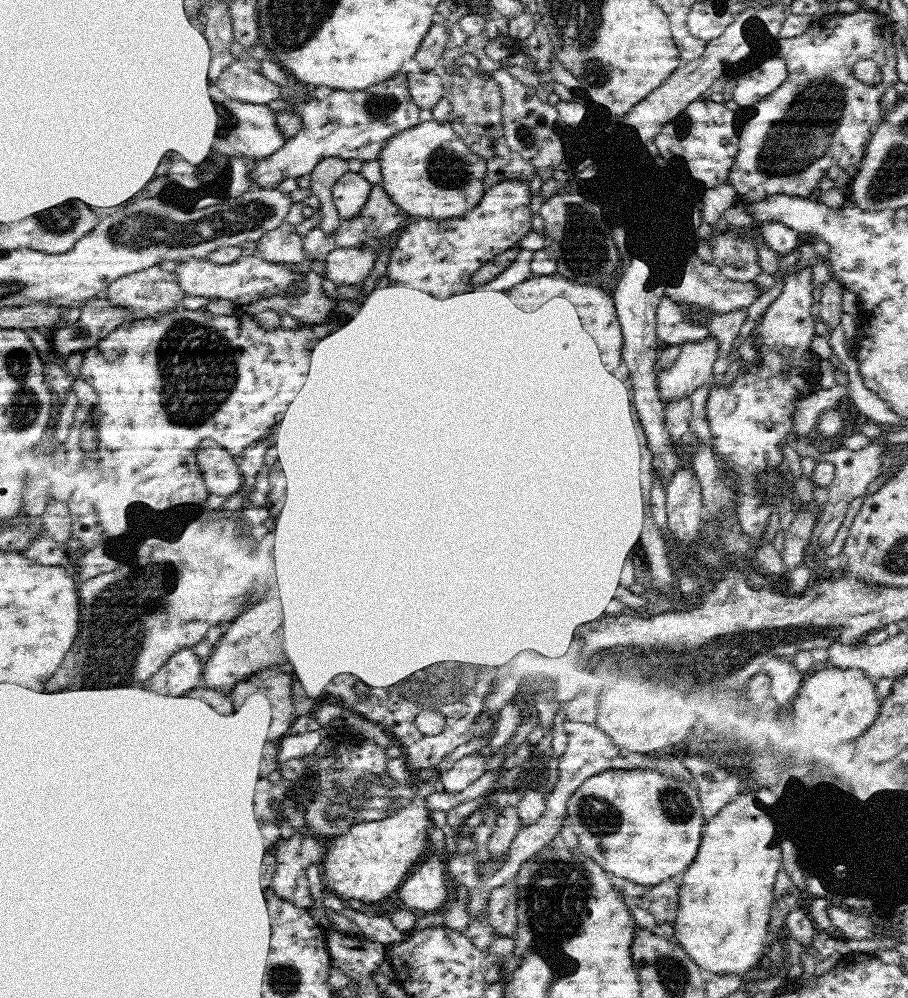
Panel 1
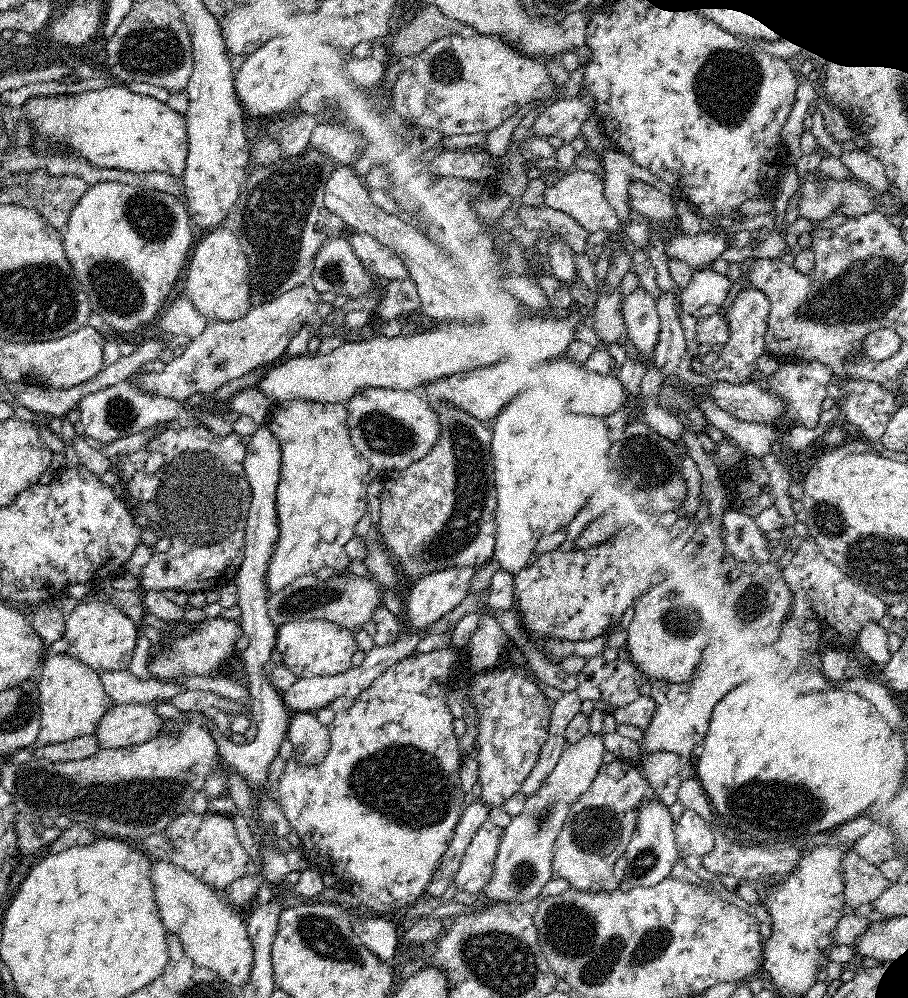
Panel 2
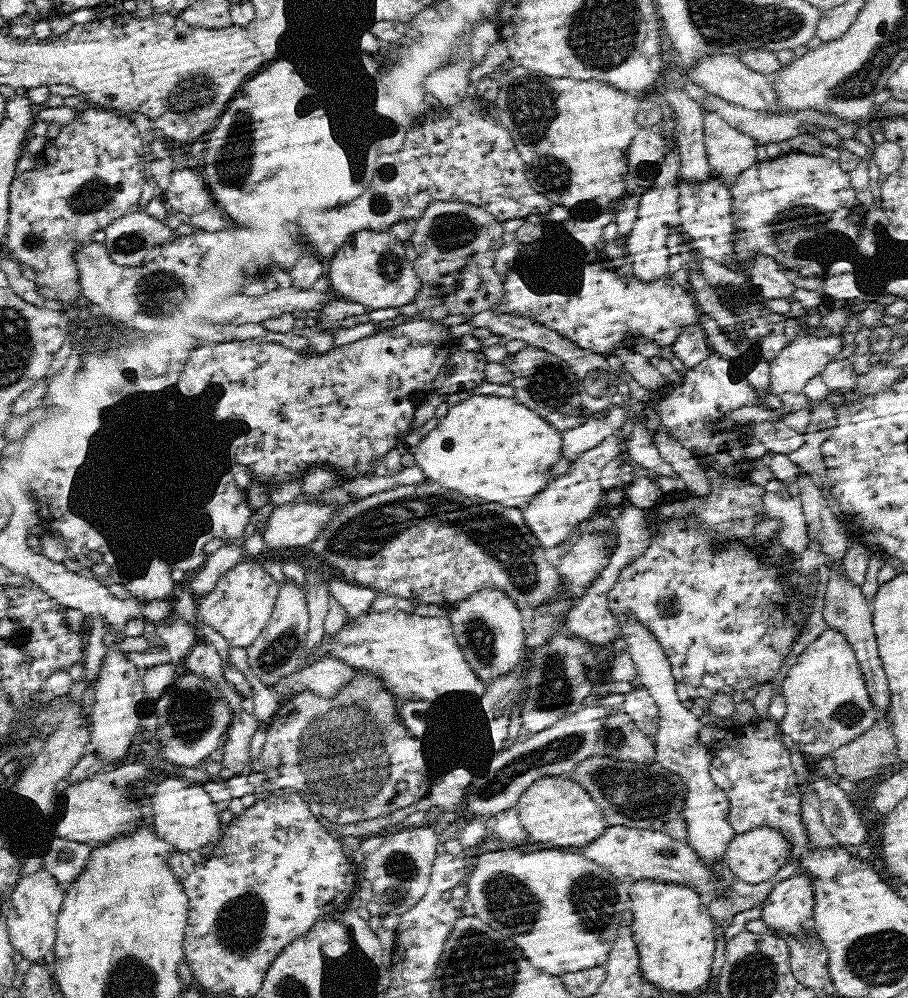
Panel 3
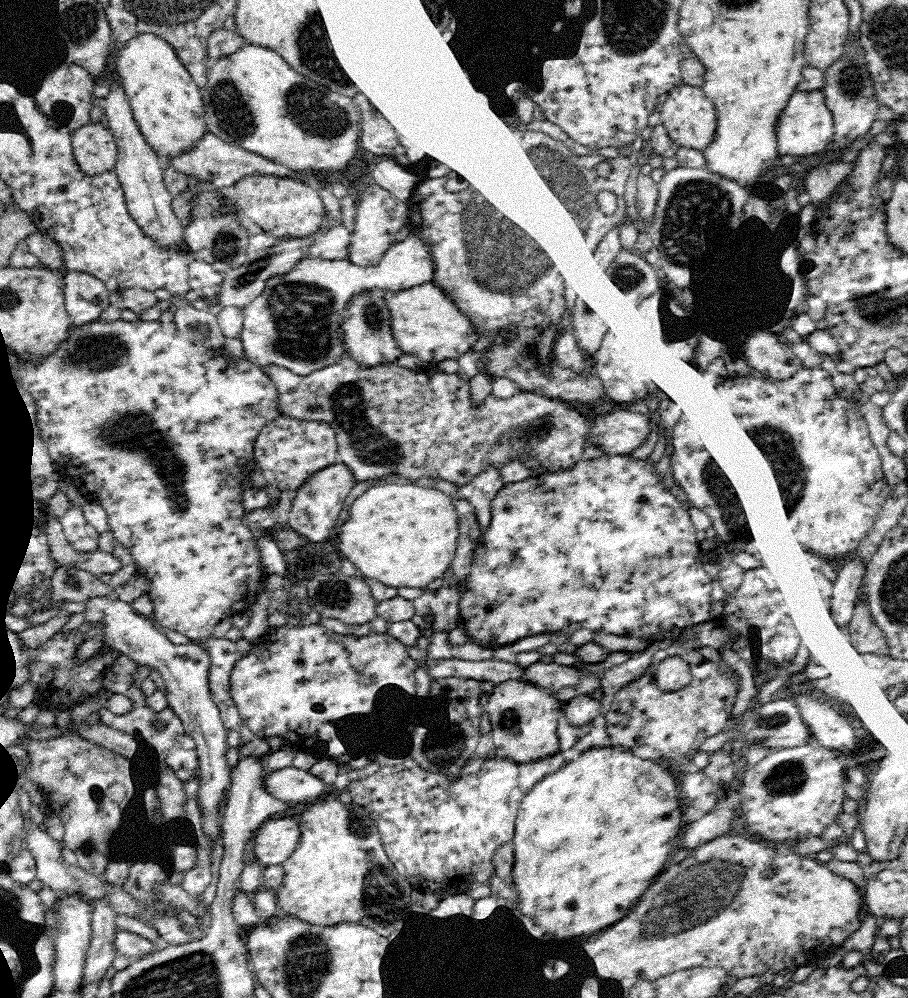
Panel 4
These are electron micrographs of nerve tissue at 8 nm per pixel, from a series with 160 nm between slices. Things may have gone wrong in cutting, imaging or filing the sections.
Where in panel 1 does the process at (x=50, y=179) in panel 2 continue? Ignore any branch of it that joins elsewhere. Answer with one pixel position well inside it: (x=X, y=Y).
(x=660, y=900)

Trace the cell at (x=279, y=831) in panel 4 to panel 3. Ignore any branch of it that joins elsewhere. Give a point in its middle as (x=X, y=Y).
(x=648, y=149)

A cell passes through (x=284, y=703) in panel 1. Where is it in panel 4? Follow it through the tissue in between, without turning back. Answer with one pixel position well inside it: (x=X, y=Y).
(x=689, y=118)

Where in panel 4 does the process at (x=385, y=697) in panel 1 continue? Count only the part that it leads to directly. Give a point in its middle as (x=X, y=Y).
(x=497, y=236)

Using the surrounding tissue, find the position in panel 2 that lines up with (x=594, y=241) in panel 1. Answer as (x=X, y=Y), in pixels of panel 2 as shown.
(x=664, y=464)

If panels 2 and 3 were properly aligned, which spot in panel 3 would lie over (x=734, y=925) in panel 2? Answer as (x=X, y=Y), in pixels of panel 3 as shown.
(x=116, y=129)

